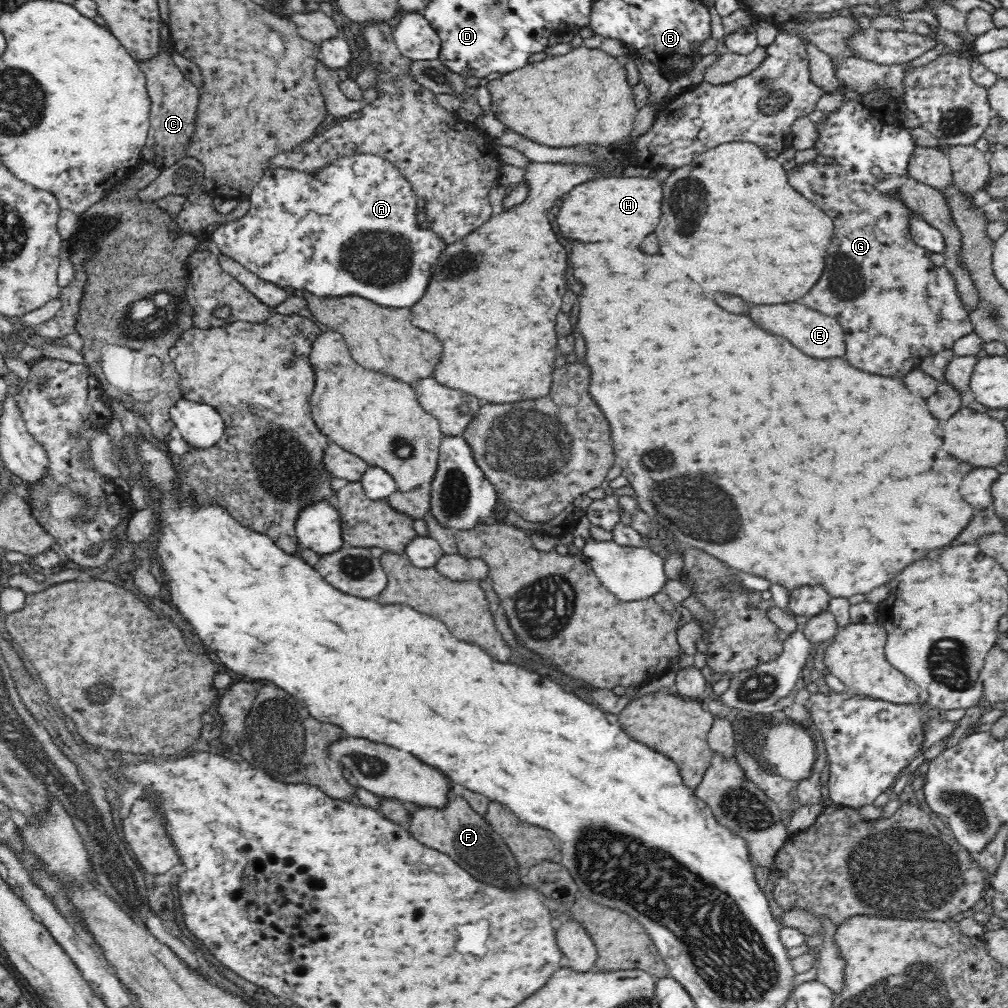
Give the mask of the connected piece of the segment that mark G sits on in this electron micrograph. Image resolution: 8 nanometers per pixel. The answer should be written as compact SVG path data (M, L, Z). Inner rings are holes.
M816 162L805 163L796 165L788 172L788 180L792 184L792 188L796 188L800 194L804 194L804 198L812 200L820 210L826 212L826 215L832 219L833 222L833 237L831 238L832 248L828 248L828 256L826 256L826 270L822 274L822 278L818 280L818 284L806 294L802 296L798 302L800 304L806 304L808 308L814 308L818 312L833 316L846 330L845 342L846 342L846 360L860 368L860 370L866 370L866 372L872 372L872 374L880 374L880 376L894 376L894 378L902 378L905 374L908 374L912 369L917 368L920 363L923 363L926 356L930 357L940 350L950 350L953 348L953 344L962 336L974 333L974 323L969 319L970 315L964 307L964 301L959 298L958 292L956 292L956 281L954 277L950 275L950 271L943 266L935 266L930 261L931 252L918 246L910 234L910 214L913 210L907 206L904 201L900 201L886 195L886 193L880 192L873 184L858 183L858 181L850 181L848 175L844 173L844 169L838 164L824 163L818 164Z

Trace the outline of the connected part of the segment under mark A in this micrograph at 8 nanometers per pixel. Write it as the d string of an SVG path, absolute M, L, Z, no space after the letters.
M356 153L350 156L341 156L335 161L328 163L325 167L318 169L315 173L301 171L293 168L273 168L266 169L260 182L252 188L247 196L250 203L248 212L239 219L220 223L210 231L212 238L211 247L217 253L222 253L232 260L243 264L250 272L256 274L265 281L273 282L278 286L289 289L290 292L300 293L308 291L319 297L336 298L342 296L360 296L379 304L381 307L408 308L414 306L418 300L424 296L434 264L446 250L445 240L440 239L438 233L432 231L425 224L419 224L416 214L418 214L418 197L414 193L412 183L402 175L400 169L390 161L372 153Z

